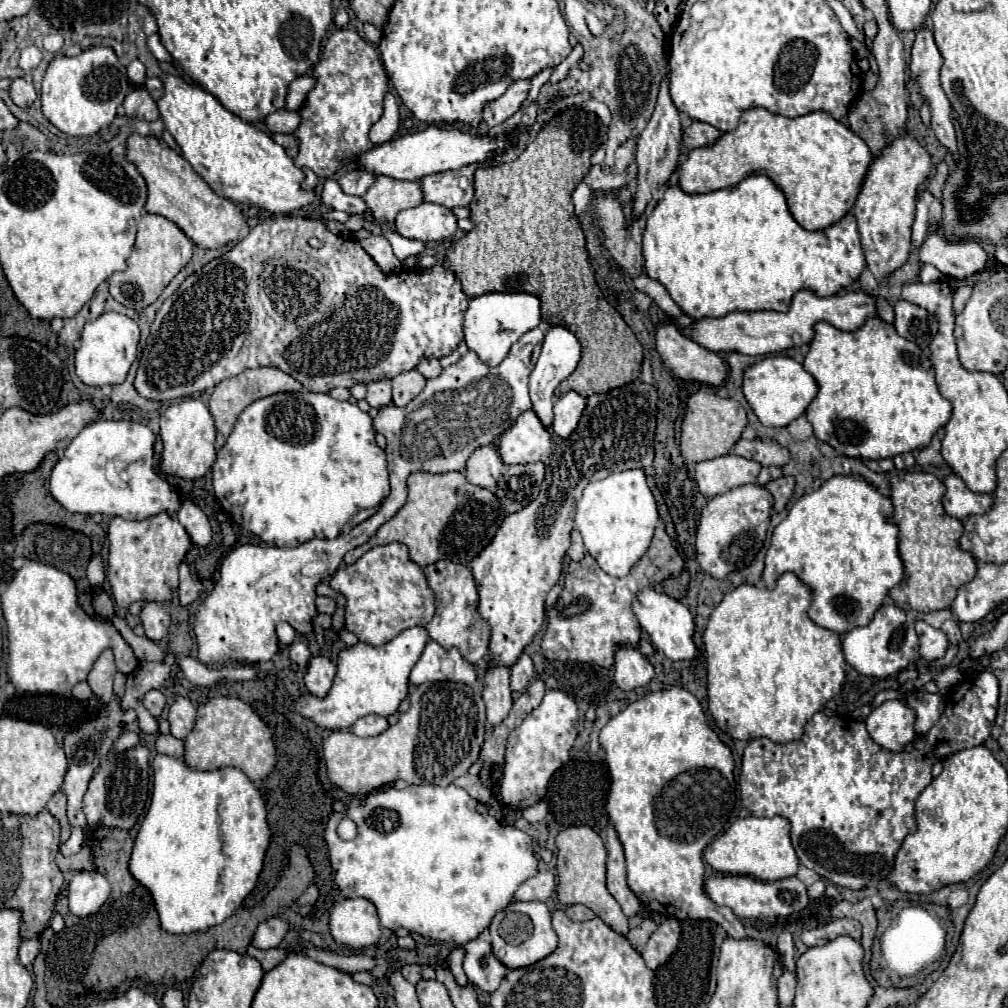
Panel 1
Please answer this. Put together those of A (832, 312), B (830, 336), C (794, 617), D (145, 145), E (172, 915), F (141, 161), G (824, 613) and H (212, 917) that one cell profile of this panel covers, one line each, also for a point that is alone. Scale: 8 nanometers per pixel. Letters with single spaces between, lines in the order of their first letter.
A
B
C
D F
E H
G

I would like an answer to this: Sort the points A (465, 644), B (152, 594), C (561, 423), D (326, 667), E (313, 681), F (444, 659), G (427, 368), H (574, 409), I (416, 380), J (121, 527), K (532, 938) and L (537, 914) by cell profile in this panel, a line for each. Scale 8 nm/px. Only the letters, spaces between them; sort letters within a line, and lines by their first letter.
A
B J
C H
D E
F
G
I
K L

